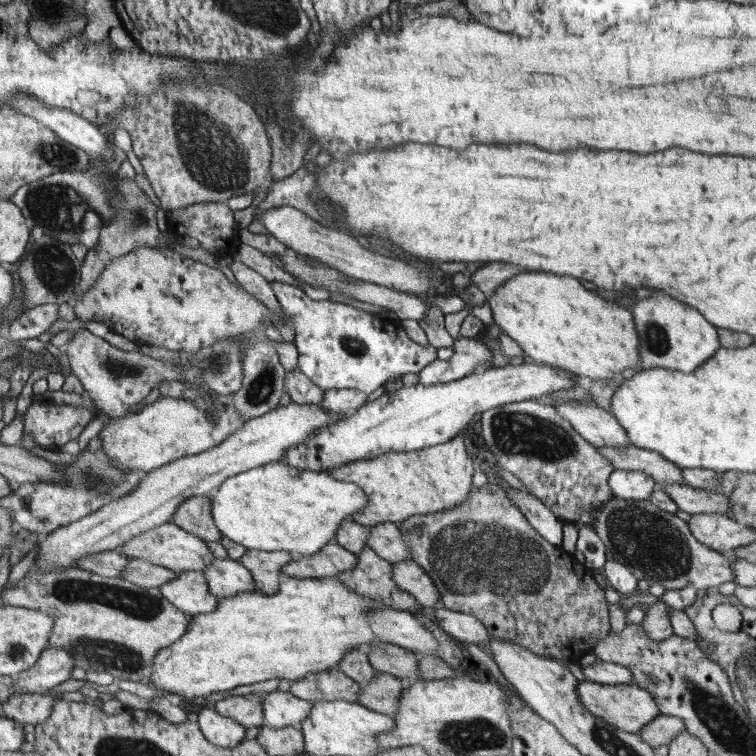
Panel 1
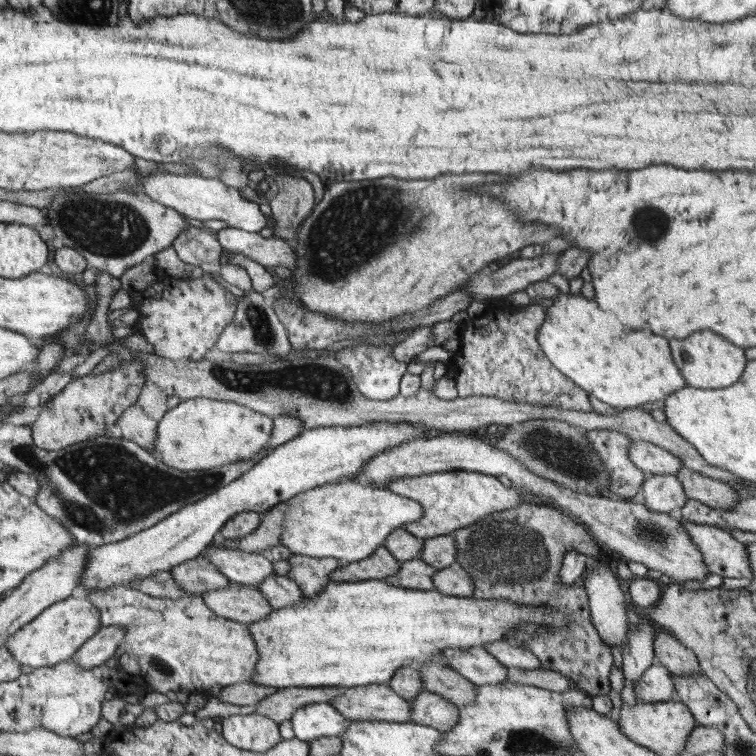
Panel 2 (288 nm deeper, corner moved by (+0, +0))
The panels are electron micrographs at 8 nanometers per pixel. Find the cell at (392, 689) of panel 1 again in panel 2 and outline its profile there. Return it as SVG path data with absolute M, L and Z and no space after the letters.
M423 690L415 700L409 700L409 704L411 704L413 724L437 728L441 734L453 728L459 720L459 706L455 706L453 702L447 702L439 694L431 694Z

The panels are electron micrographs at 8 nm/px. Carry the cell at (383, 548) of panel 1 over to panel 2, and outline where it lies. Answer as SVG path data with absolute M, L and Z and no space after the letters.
M437 536L437 538L427 538L421 540L423 550L417 560L423 560L435 570L449 568L457 562L457 544L451 536Z

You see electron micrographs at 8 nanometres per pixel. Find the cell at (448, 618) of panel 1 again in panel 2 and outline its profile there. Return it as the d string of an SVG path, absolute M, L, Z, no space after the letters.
M505 640L487 642L483 650L495 656L505 668L519 668L519 670L541 668L541 660L529 648L519 648L513 642L505 642Z

